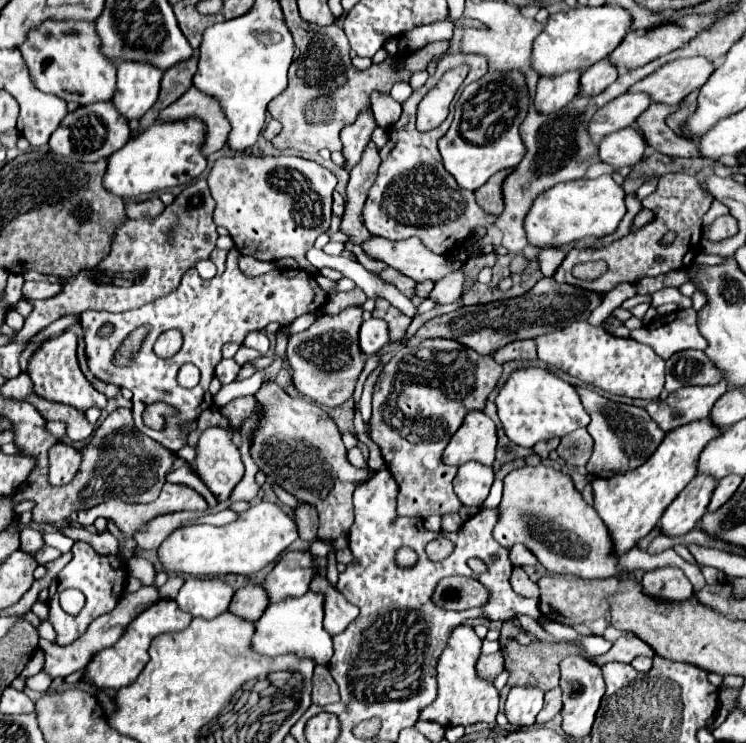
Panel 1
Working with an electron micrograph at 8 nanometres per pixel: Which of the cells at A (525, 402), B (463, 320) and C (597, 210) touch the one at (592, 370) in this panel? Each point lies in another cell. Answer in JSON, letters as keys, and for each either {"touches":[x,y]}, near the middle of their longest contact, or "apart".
{"A":{"touches":[548,367]},"B":{"touches":[559,329]},"C":"apart"}

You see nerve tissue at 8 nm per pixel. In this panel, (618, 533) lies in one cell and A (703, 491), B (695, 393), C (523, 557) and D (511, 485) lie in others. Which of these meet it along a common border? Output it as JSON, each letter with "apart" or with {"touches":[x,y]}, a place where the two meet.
{"A":{"touches":[675,497]},"B":{"touches":[687,423]},"C":"apart","D":{"touches":[608,530]}}

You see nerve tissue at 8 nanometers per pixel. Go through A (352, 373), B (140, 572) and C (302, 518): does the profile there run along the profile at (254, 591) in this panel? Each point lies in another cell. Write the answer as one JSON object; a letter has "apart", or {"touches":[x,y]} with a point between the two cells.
{"A":"apart","B":"apart","C":"apart"}

